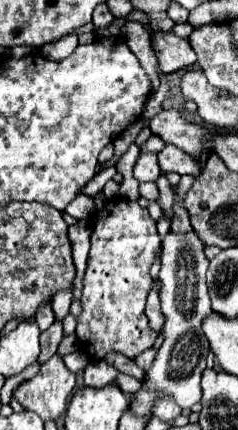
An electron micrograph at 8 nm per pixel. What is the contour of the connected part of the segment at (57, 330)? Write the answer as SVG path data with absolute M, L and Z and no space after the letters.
M58 320L46 332L40 334L40 344L42 344L42 352L40 352L40 358L38 358L40 364L44 364L46 360L50 360L56 354L62 336L64 336L62 334L62 322L58 322Z

